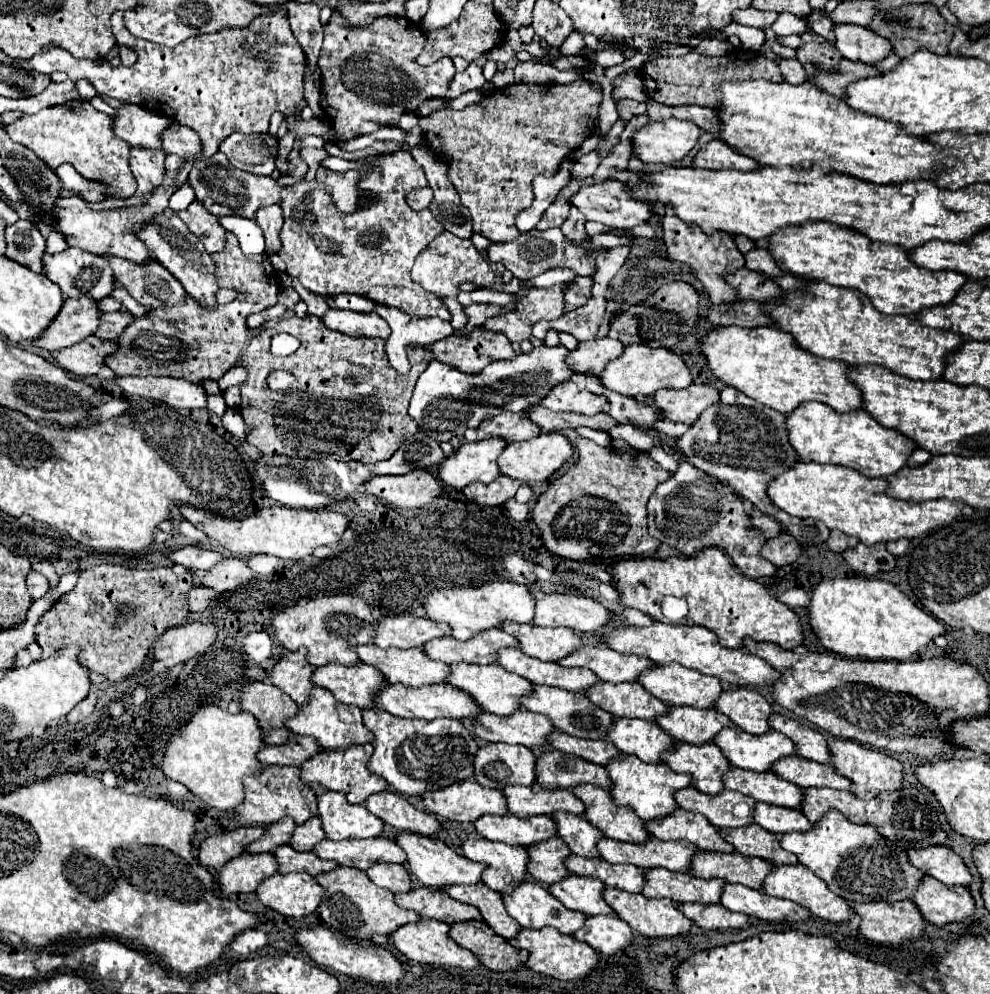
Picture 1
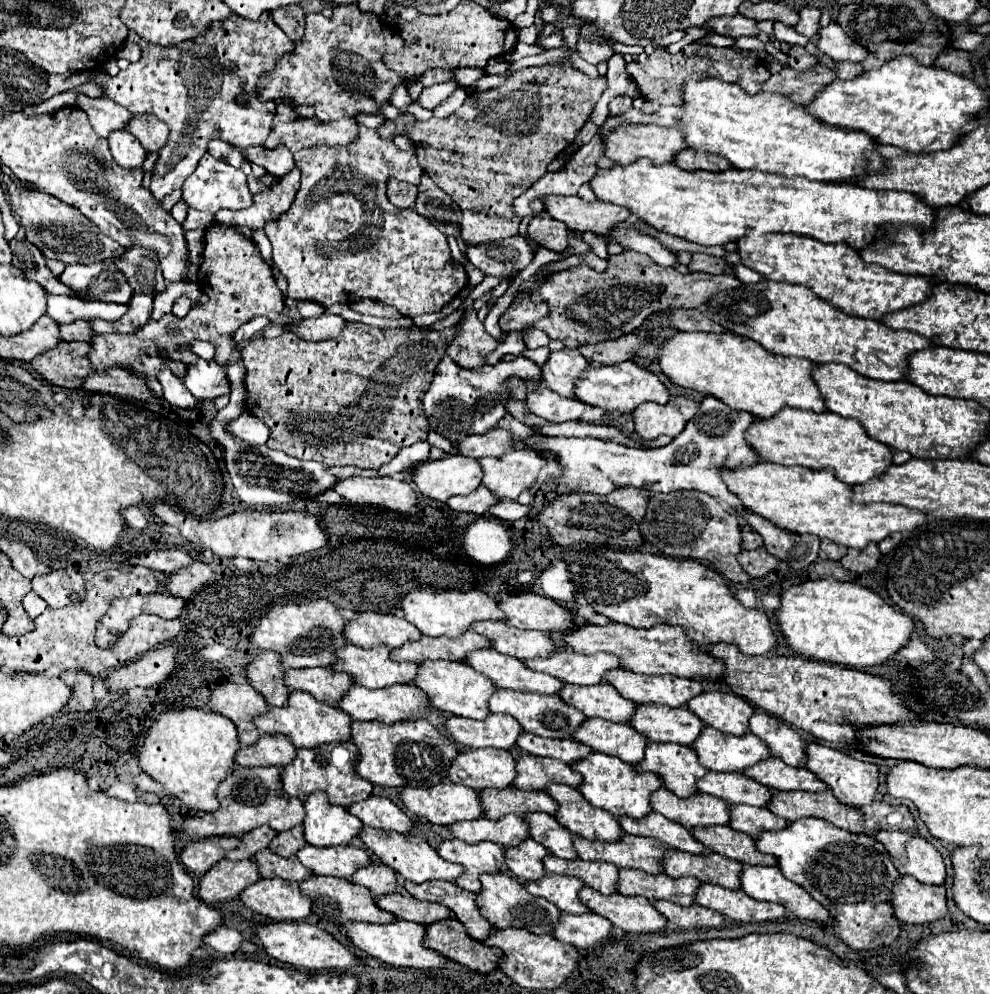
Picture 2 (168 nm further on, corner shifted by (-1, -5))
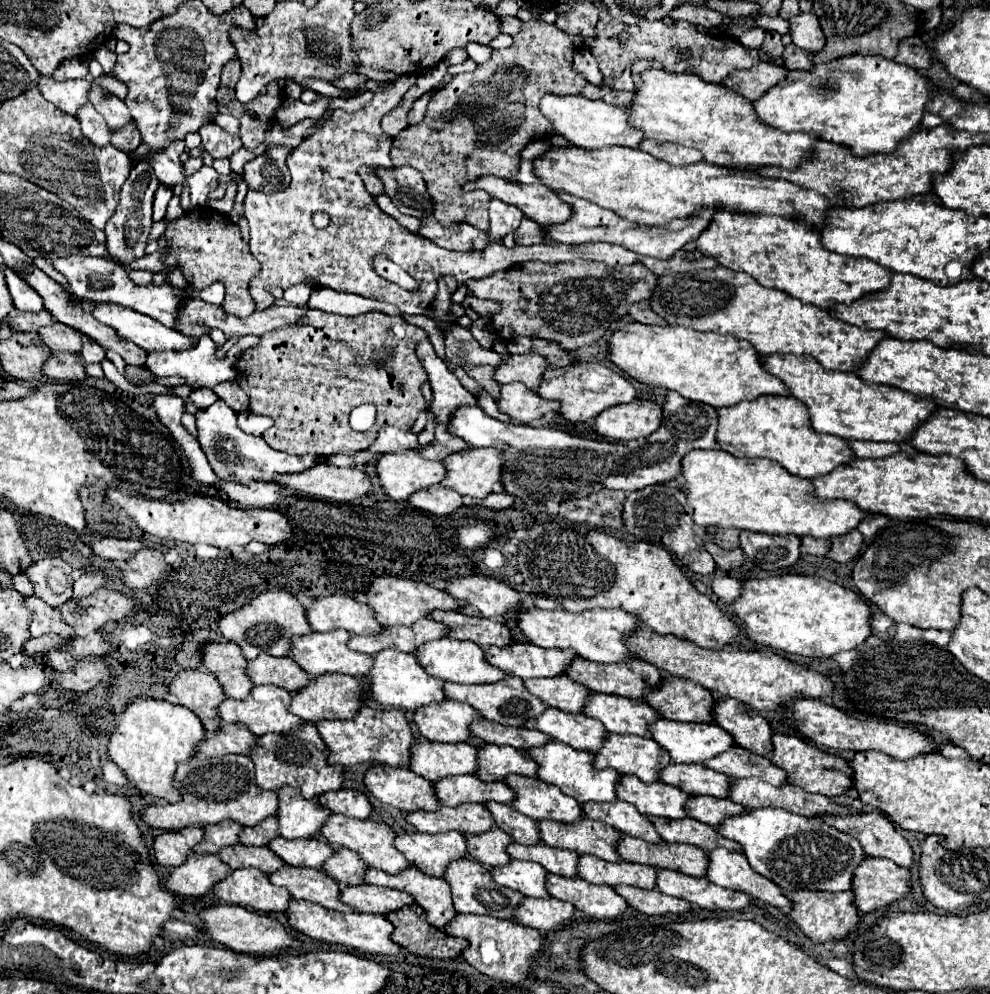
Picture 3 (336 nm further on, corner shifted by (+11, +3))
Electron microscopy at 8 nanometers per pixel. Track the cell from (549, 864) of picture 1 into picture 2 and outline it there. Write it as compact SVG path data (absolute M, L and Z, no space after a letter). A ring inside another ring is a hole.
M530 838L522 840L518 846L512 848L504 848L504 858L506 858L506 868L520 880L520 882L528 882L528 880L540 880L540 876L544 876L544 866L542 866L542 858L546 856L546 848L532 842Z

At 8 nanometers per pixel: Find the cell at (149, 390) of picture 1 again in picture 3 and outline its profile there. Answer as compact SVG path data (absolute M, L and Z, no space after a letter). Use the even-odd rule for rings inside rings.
M54 352L56 356L44 364L44 374L54 382L82 382L88 378L82 358L68 352Z

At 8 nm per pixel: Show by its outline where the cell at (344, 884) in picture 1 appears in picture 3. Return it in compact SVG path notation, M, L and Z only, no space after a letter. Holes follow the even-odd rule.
M286 864L278 872L270 874L270 882L288 888L294 900L316 902L324 908L332 908L338 912L354 912L352 906L340 900L340 884L334 882L324 870L294 868Z

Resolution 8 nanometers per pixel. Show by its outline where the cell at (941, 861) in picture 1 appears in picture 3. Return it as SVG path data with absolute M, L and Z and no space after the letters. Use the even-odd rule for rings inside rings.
M878 812L856 816L822 816L826 824L852 834L860 840L862 850L874 858L888 858L898 866L910 868L914 862L912 846L896 832L896 826Z

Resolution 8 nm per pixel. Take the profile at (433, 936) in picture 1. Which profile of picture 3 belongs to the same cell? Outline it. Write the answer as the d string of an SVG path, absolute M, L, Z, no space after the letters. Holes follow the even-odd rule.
M290 900L288 918L292 928L304 932L306 936L312 936L316 940L324 940L330 944L338 944L338 946L346 946L362 952L370 950L370 954L382 954L382 956L398 956L404 950L396 942L392 942L394 926L386 916L380 916L380 914L362 914L362 912L340 914L336 910L328 910L320 904L312 904L306 900Z

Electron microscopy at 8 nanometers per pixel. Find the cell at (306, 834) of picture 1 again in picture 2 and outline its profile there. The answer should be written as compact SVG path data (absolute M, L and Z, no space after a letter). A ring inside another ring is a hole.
M294 826L286 832L280 832L268 846L268 850L276 852L278 856L294 856L304 846L304 834L302 826Z

